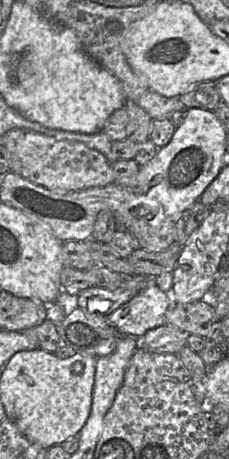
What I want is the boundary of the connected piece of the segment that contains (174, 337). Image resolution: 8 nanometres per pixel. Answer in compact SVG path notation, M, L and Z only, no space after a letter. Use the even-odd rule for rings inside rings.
M164 324L137 338L137 348L153 353L177 354L186 346L188 335L176 326Z

